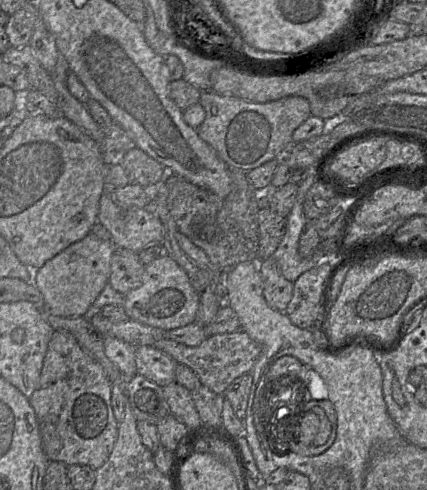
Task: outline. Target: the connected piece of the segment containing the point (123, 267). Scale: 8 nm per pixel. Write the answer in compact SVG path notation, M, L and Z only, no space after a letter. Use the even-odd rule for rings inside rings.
M115 248L111 258L108 284L122 295L139 287L145 266L138 254L125 248Z

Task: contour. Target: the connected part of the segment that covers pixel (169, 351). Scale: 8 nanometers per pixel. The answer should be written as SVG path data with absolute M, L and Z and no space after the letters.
M243 330L207 337L200 345L189 347L164 337L154 347L162 350L178 364L191 368L198 376L201 384L218 395L223 395L227 387L238 377L251 373L261 355L259 343Z

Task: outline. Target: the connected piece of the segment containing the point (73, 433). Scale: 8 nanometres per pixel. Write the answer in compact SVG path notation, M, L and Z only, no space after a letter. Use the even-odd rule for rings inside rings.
M55 330L47 347L39 382L29 398L39 424L42 447L50 461L86 465L94 470L108 459L117 439L118 422L112 404L112 384L101 365L66 331Z

